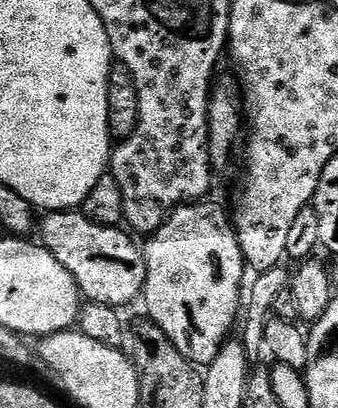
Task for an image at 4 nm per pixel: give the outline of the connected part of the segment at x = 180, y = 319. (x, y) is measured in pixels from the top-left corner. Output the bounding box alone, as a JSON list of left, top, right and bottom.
[143,201,247,368]

